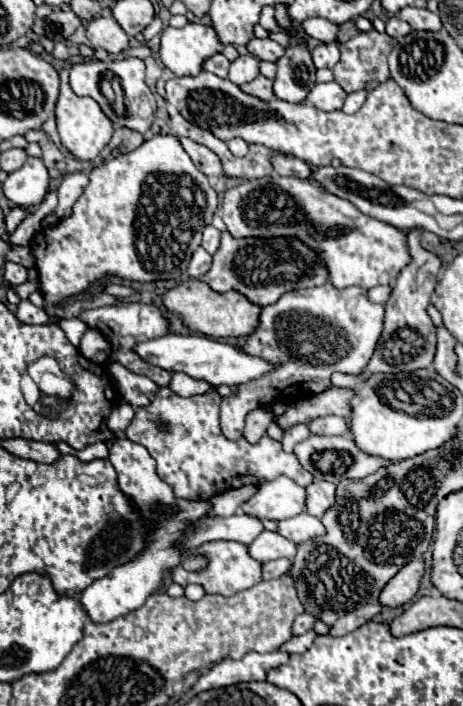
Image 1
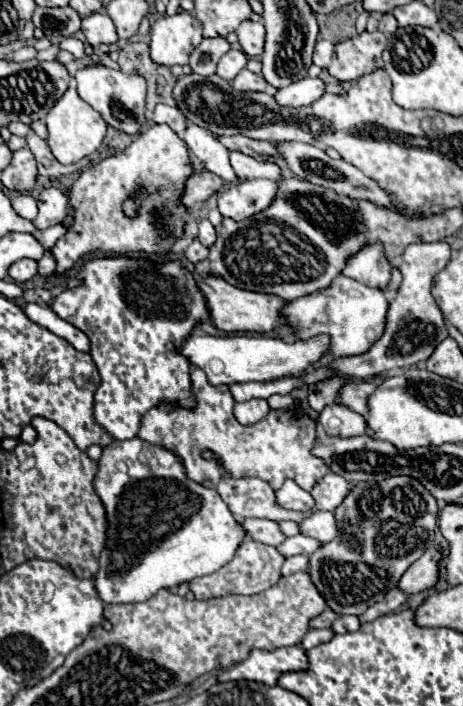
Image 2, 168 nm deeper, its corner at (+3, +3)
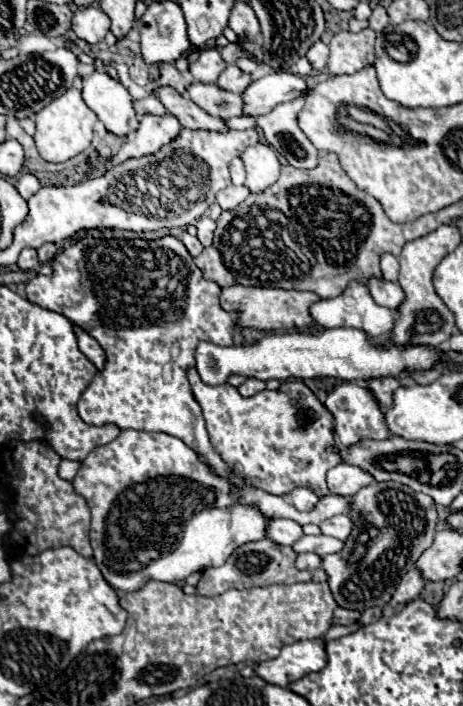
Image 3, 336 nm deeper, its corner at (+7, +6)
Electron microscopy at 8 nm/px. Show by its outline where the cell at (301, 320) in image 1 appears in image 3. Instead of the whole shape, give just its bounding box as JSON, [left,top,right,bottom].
[310,282,394,338]

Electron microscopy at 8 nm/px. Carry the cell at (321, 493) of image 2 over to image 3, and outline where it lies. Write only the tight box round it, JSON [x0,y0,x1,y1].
[328,464,374,496]

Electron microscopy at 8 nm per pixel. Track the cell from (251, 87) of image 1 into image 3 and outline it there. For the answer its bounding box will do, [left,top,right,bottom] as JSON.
[218,64,252,92]

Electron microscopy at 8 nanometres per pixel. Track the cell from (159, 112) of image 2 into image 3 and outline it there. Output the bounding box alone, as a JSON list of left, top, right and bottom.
[134,96,164,114]

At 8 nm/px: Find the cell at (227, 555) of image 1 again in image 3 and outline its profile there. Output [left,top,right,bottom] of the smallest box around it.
[198,540,328,596]

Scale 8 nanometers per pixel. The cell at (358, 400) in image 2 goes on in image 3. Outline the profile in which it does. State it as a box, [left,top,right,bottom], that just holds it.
[368,378,402,410]

